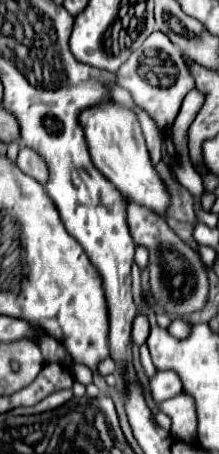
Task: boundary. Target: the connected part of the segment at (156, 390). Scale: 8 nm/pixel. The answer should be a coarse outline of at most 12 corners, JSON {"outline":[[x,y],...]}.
{"outline":[[157,372],[149,388],[155,404],[183,390],[171,372]]}

